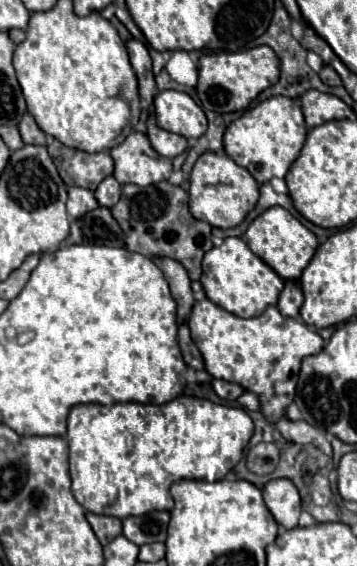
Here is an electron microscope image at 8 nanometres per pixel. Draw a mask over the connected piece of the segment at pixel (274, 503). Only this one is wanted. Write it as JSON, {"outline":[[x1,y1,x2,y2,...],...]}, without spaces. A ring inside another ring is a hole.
{"outline":[[284,478,270,480,262,490,262,494,268,510,272,512,272,516,282,528,290,530,298,526,298,516,302,510,300,494,290,480,284,480]]}

